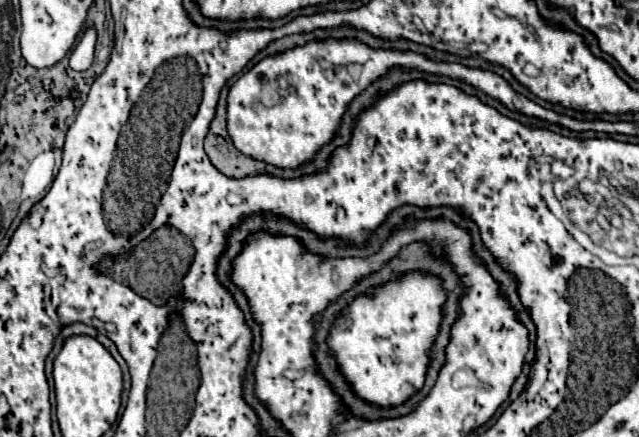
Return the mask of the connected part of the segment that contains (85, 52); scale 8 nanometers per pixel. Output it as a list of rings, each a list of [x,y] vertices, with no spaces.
[[[87,29],[87,31],[83,33],[81,41],[77,43],[77,47],[75,47],[73,53],[71,53],[71,59],[69,59],[71,69],[75,69],[75,71],[83,71],[83,69],[89,69],[89,67],[91,67],[91,63],[93,63],[95,39],[97,39],[95,29]]]

